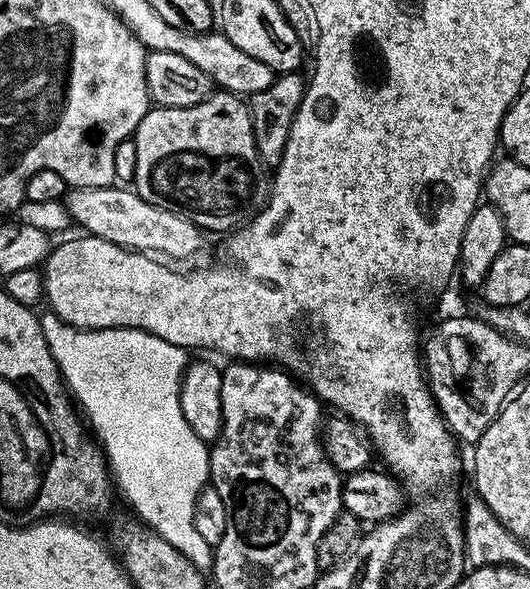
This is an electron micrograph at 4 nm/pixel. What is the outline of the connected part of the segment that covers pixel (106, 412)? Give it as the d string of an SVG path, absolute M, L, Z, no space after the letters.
M56 320L53 323L53 326L44 326L48 347L79 413L86 419L90 430L92 425L91 433L108 459L108 468L119 497L121 494L132 505L136 513L133 515L154 533L162 535L166 541L173 538L175 550L180 546L200 546L203 540L194 528L194 504L210 482L210 446L194 436L194 428L190 428L190 424L186 424L186 416L182 416L180 385L190 361L189 351L145 330L73 329L70 332L63 322Z

